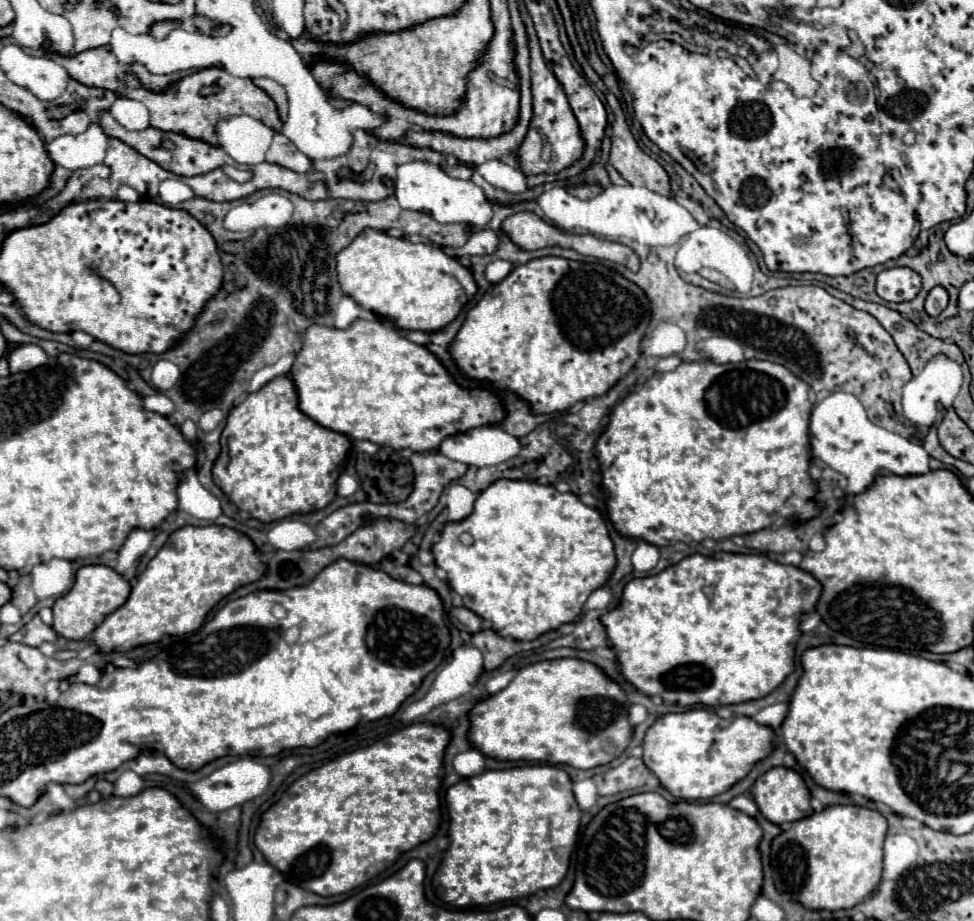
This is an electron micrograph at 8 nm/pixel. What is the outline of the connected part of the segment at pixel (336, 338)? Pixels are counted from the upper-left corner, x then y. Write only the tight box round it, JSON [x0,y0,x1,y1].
[289,319,473,451]

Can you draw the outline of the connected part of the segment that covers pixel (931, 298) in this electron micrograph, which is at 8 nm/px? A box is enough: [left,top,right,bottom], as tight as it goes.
[925,287,949,317]

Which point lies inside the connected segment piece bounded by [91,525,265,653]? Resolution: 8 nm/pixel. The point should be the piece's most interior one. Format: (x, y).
(198, 566)

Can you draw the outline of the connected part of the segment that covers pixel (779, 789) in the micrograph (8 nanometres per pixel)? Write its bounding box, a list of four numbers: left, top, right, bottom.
[751,767,813,825]

